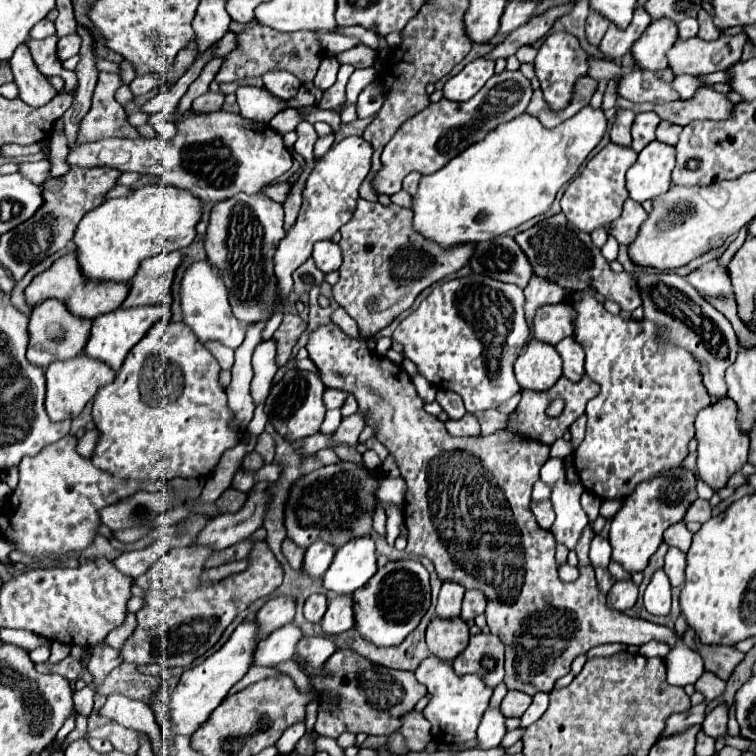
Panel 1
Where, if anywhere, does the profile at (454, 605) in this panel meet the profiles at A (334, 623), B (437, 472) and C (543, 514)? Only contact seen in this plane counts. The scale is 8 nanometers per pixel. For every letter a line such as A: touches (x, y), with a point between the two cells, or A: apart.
A: apart
B: touches (456, 583)
C: apart

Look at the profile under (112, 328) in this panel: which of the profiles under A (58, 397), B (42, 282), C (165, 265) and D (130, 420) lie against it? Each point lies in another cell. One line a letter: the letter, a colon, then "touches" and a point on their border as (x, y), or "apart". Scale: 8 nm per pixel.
A: touches (100, 361)
B: touches (105, 313)
C: touches (144, 305)
D: touches (139, 341)

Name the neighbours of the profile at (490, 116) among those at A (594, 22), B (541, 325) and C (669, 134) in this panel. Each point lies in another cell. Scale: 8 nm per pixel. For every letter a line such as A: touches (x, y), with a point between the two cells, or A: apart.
A: apart
B: apart
C: apart

